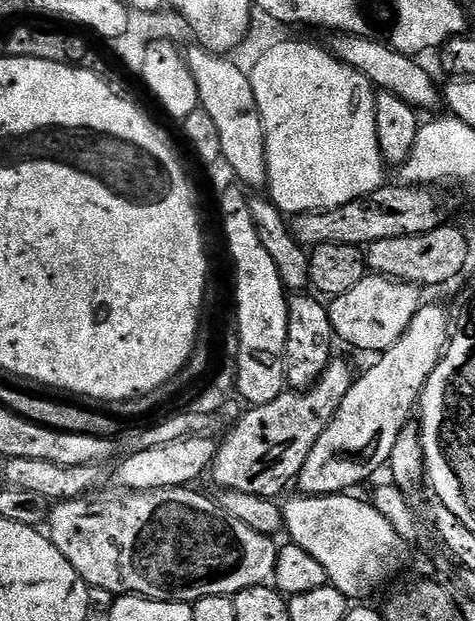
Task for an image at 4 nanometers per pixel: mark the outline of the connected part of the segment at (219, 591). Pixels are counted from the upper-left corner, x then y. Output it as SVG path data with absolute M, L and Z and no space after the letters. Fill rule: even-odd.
M193 487L155 491L121 489L117 493L97 491L74 501L59 501L47 514L47 536L86 585L112 595L192 603L207 599L207 595L233 598L247 587L272 582L278 542L259 535L259 531L239 523L239 519L231 519L212 496L204 497L195 490Z

